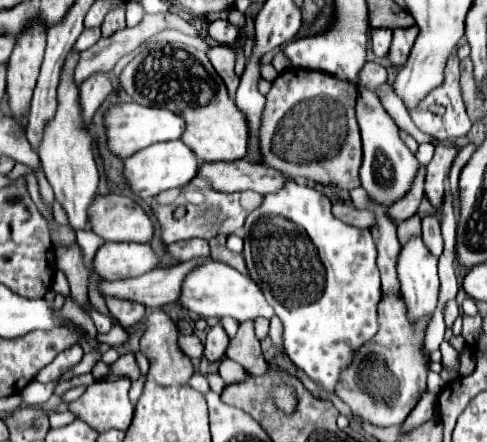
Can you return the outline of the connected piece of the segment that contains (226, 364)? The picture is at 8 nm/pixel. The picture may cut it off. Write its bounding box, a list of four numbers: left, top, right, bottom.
[219,357,247,385]

